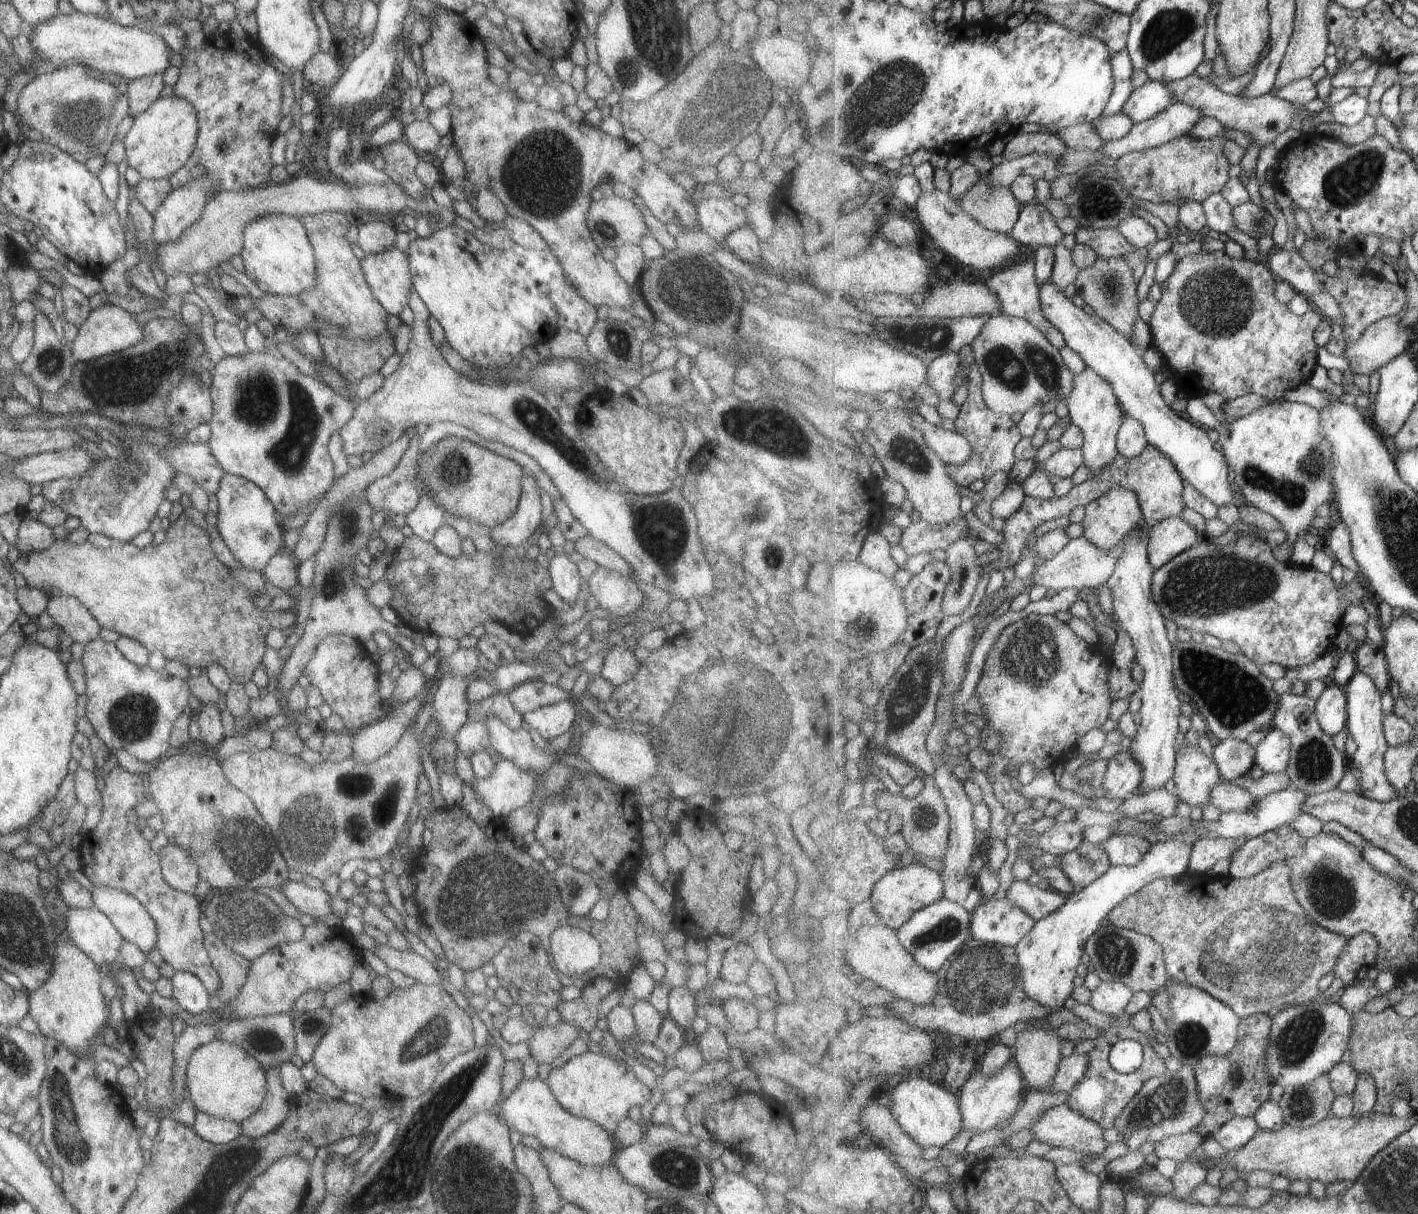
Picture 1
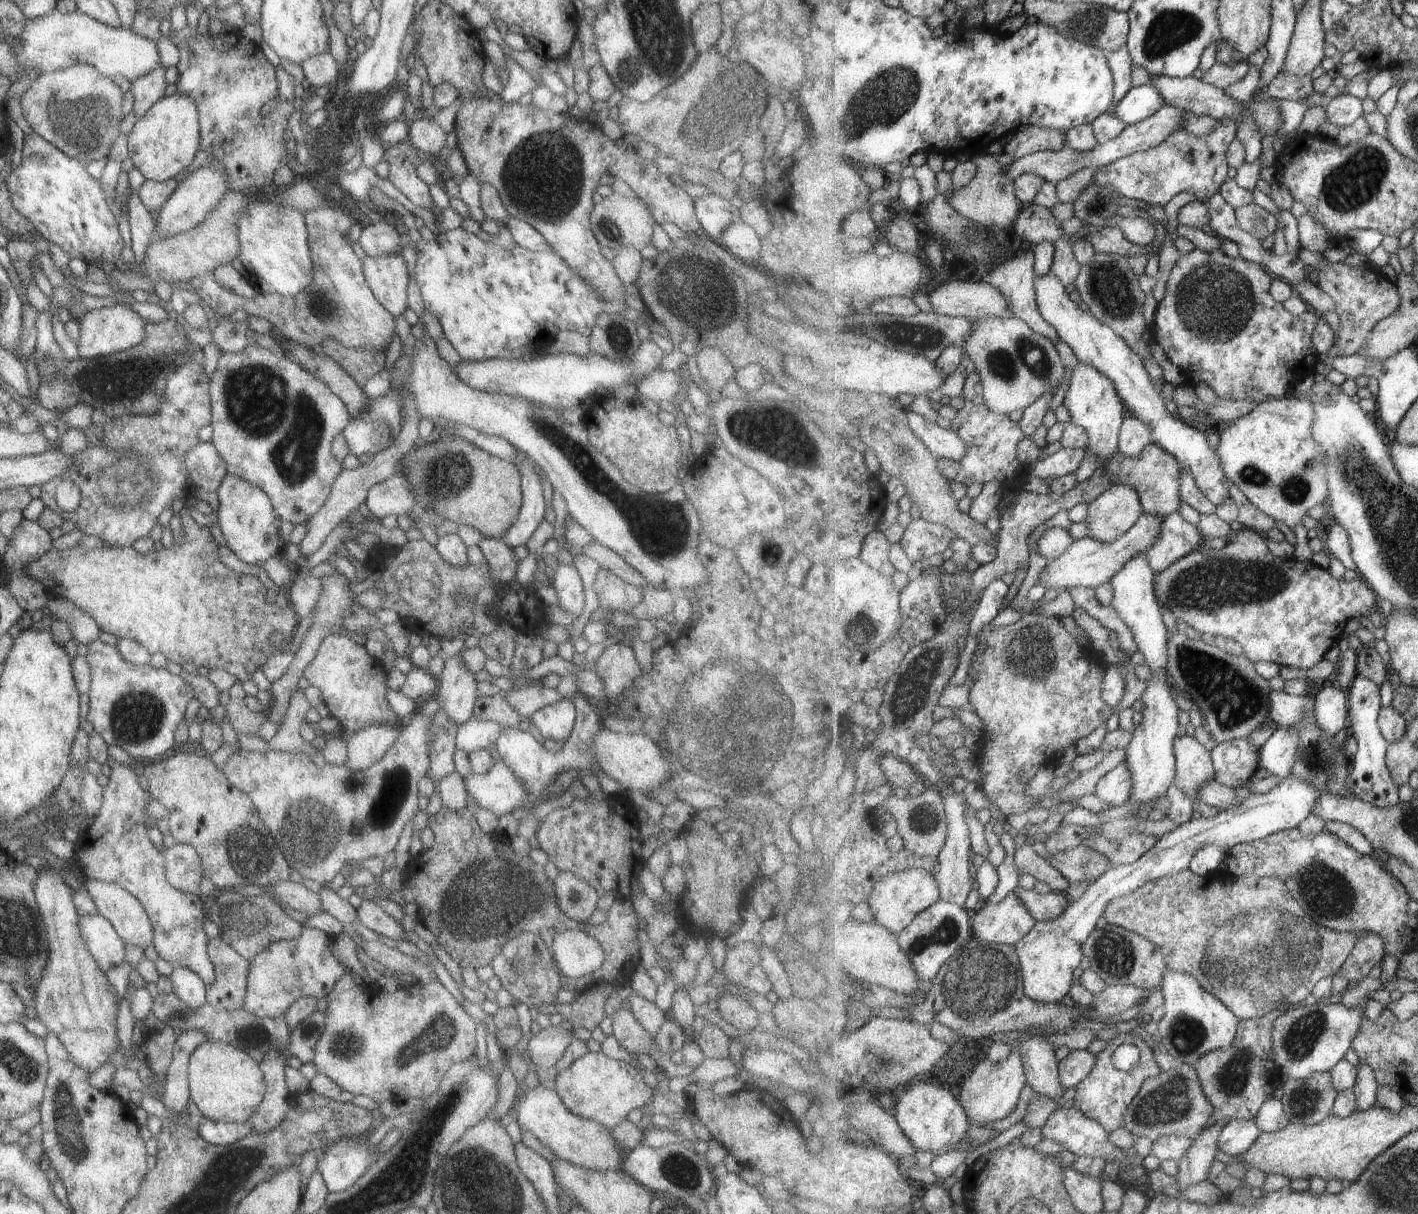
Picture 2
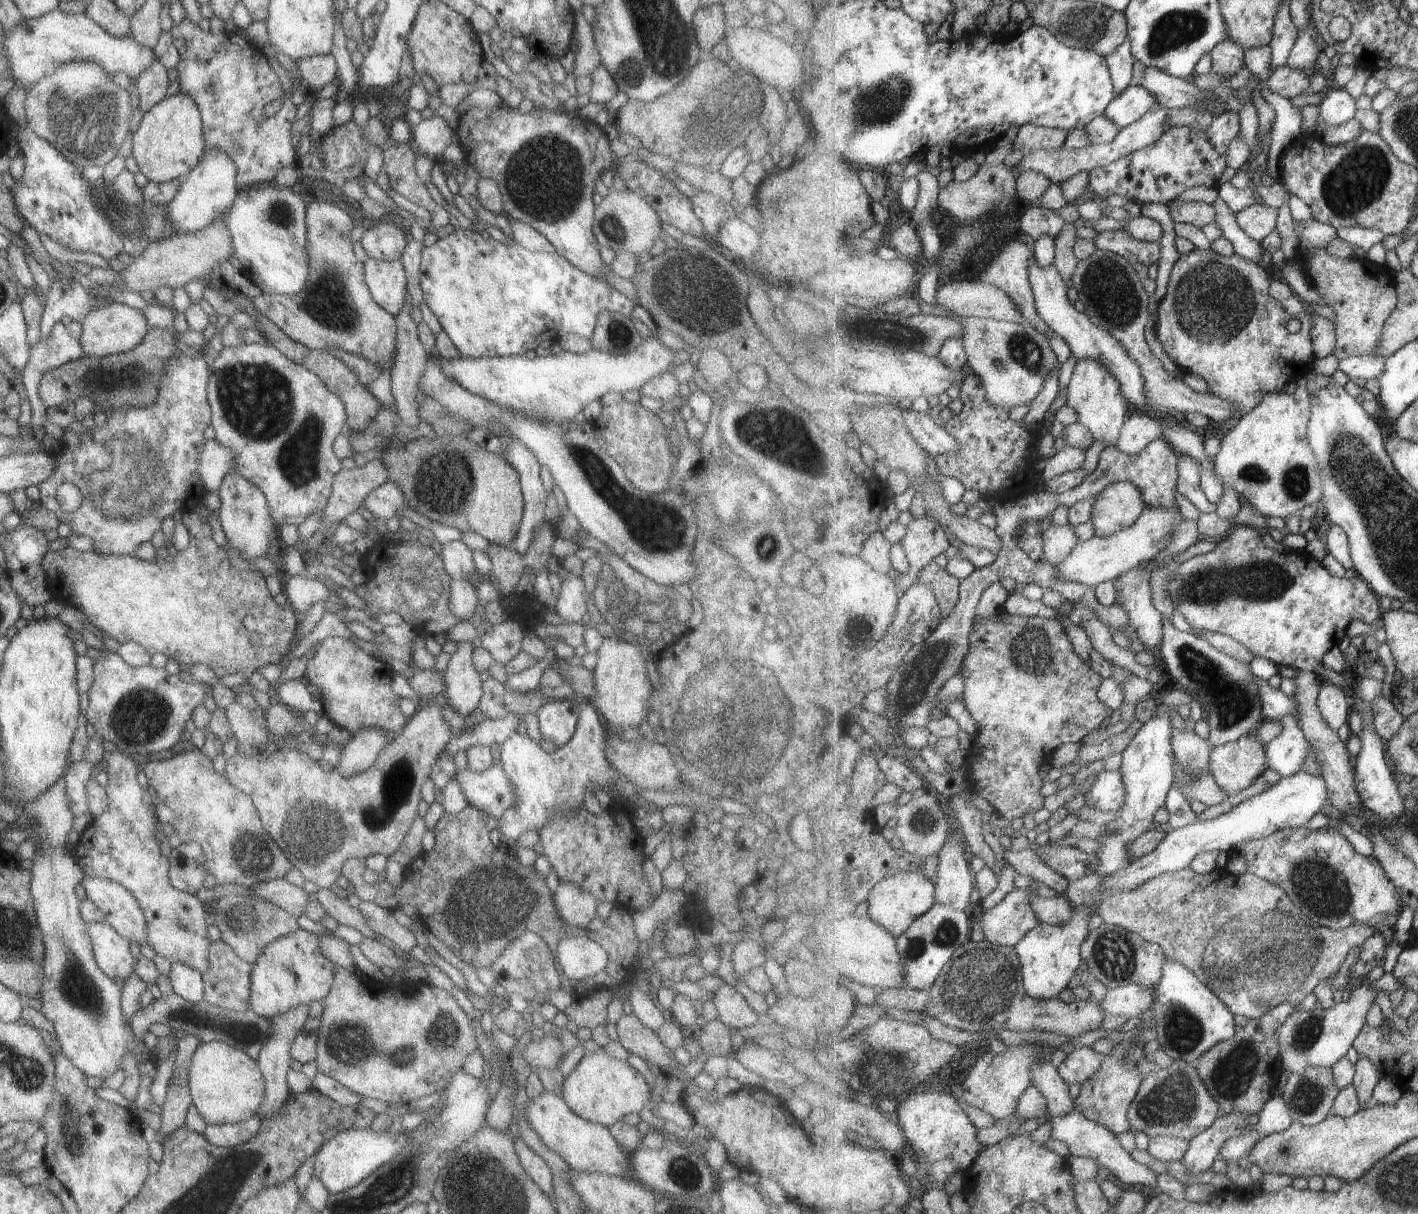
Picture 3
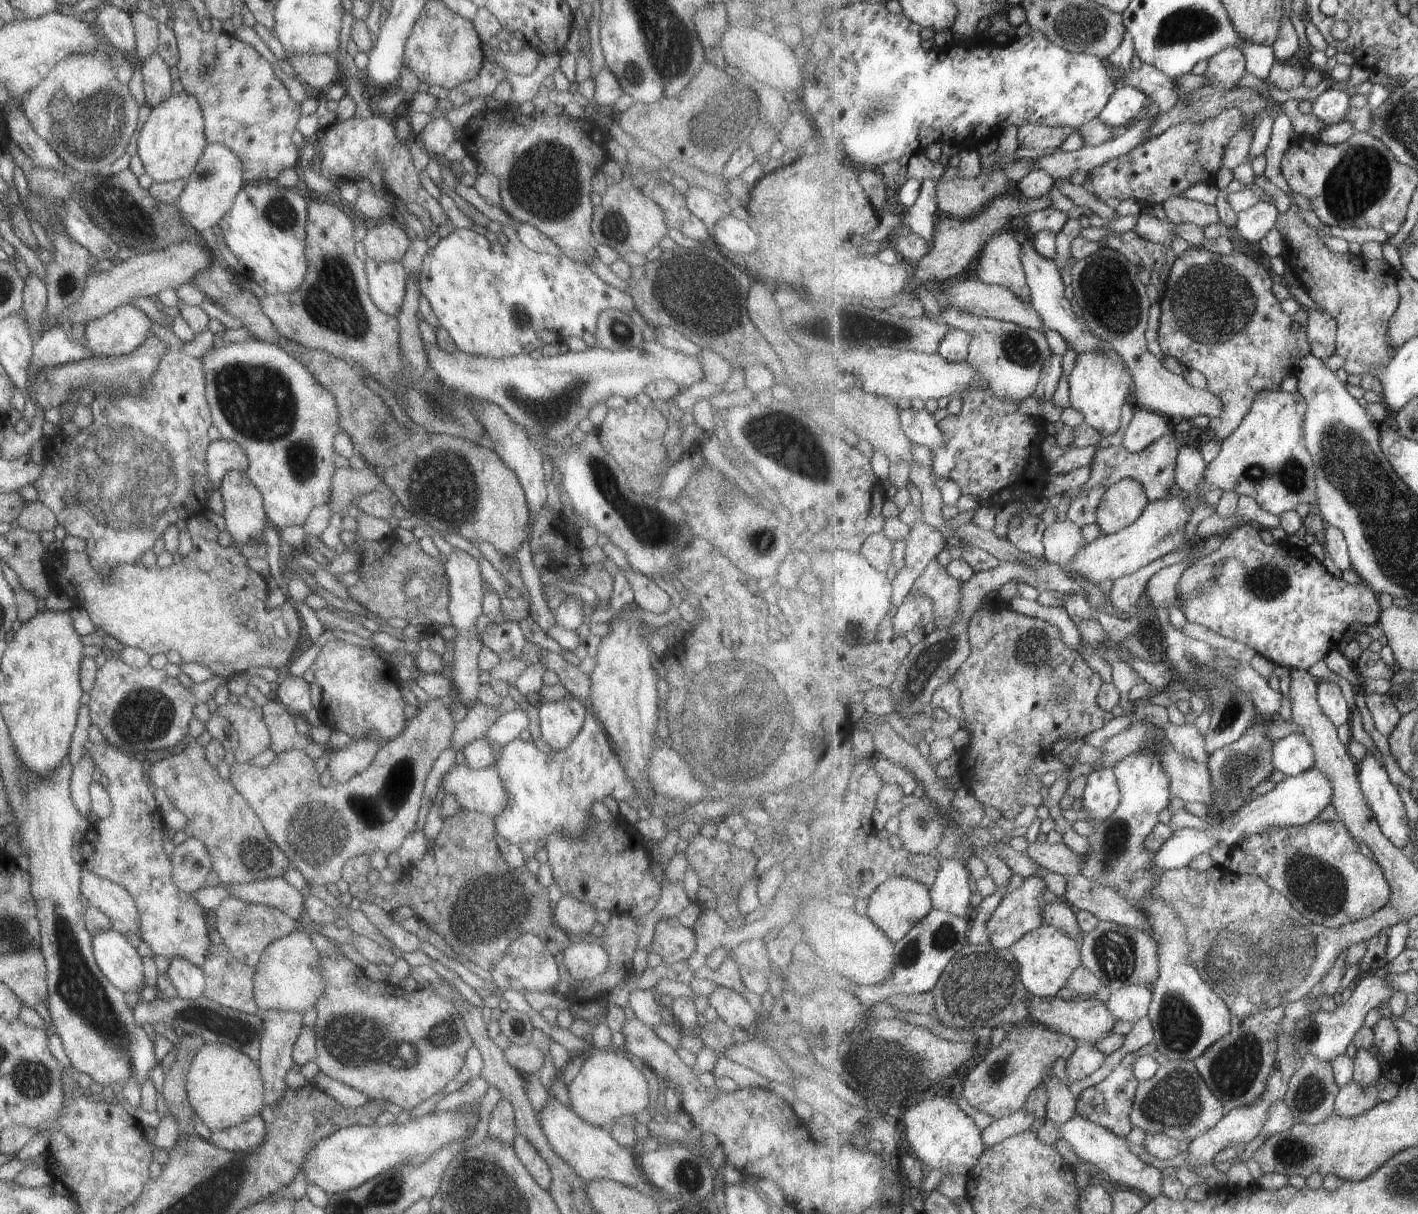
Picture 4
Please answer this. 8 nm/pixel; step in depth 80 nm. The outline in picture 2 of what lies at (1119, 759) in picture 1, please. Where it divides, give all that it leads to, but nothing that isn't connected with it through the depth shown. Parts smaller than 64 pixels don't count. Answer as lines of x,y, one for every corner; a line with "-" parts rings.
1121,762
1111,770
1097,786
1096,796
1108,804
1109,808
1119,807
1131,798
1133,774
1127,762

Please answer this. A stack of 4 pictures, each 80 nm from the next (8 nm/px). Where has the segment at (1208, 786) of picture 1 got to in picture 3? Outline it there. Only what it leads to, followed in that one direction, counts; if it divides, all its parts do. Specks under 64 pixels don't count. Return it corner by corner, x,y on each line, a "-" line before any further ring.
1175,730
1172,740
1177,762
1191,774
1210,772
1212,747
1193,730

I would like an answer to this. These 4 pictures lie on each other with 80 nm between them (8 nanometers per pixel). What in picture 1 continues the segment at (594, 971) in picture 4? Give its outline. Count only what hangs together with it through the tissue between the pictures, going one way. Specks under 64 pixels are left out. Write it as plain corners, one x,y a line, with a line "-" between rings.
557,927
548,938
546,952
555,970
568,977
580,977
600,961
596,938
577,927

